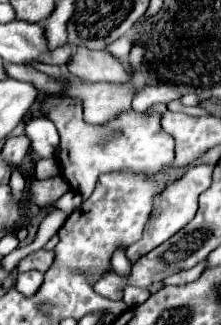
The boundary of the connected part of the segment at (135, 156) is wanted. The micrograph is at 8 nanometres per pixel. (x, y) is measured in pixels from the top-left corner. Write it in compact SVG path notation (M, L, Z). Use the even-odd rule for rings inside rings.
M48 97L44 101L44 115L56 125L60 133L60 153L58 163L62 177L70 187L88 199L96 187L96 181L102 173L110 171L136 171L136 173L158 173L162 167L168 167L174 161L174 137L164 133L160 127L160 115L144 117L142 113L130 111L106 125L88 125L82 121L82 101L70 97ZM114 131L122 131L118 139L110 139L106 145L100 141Z

